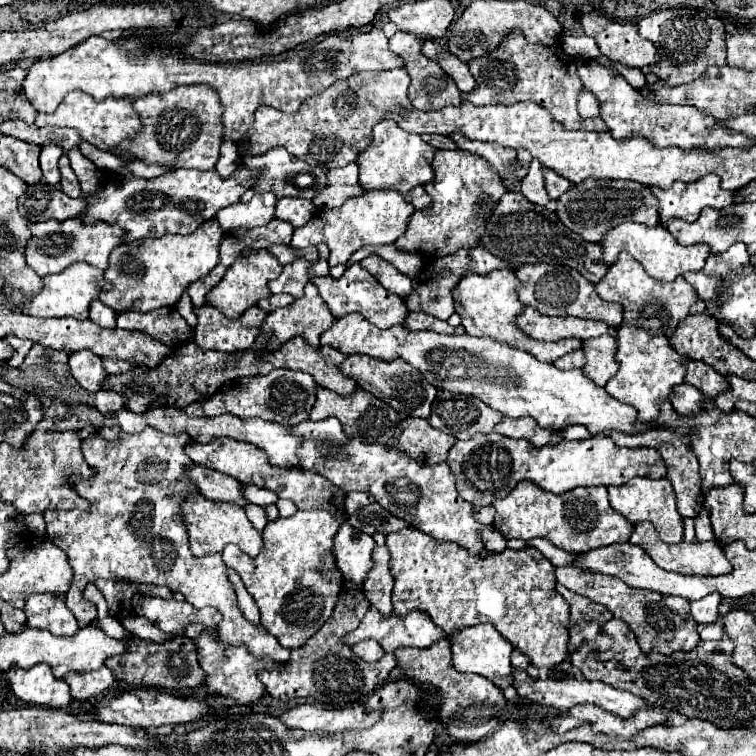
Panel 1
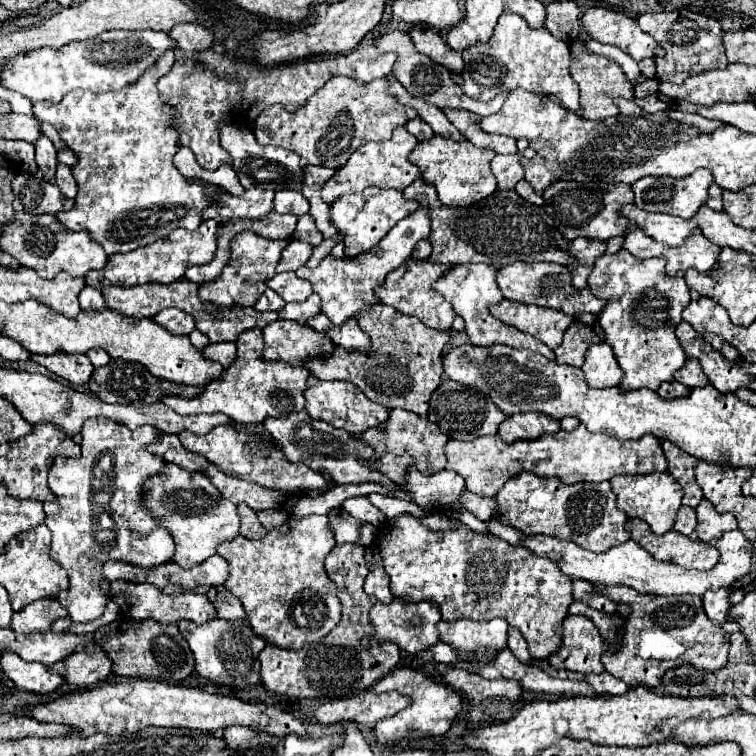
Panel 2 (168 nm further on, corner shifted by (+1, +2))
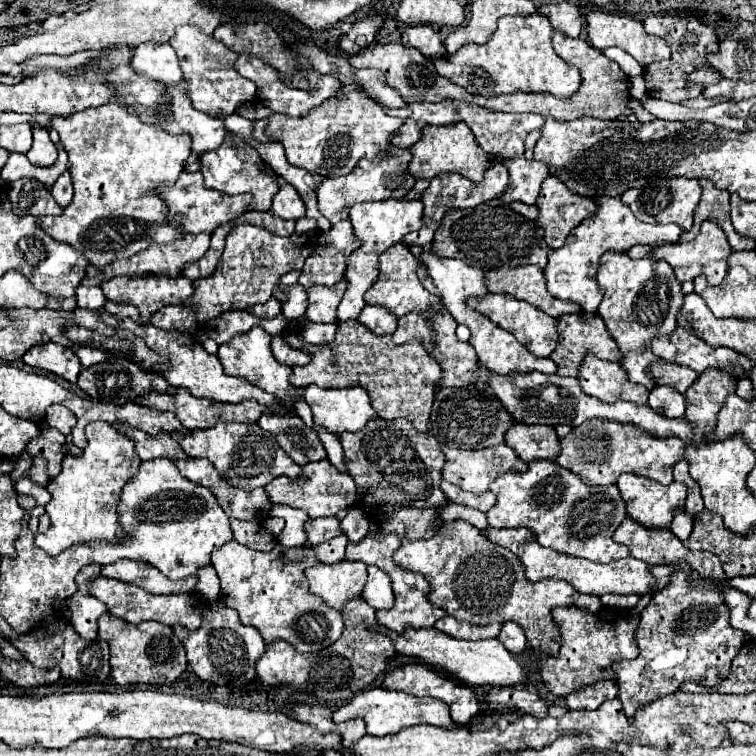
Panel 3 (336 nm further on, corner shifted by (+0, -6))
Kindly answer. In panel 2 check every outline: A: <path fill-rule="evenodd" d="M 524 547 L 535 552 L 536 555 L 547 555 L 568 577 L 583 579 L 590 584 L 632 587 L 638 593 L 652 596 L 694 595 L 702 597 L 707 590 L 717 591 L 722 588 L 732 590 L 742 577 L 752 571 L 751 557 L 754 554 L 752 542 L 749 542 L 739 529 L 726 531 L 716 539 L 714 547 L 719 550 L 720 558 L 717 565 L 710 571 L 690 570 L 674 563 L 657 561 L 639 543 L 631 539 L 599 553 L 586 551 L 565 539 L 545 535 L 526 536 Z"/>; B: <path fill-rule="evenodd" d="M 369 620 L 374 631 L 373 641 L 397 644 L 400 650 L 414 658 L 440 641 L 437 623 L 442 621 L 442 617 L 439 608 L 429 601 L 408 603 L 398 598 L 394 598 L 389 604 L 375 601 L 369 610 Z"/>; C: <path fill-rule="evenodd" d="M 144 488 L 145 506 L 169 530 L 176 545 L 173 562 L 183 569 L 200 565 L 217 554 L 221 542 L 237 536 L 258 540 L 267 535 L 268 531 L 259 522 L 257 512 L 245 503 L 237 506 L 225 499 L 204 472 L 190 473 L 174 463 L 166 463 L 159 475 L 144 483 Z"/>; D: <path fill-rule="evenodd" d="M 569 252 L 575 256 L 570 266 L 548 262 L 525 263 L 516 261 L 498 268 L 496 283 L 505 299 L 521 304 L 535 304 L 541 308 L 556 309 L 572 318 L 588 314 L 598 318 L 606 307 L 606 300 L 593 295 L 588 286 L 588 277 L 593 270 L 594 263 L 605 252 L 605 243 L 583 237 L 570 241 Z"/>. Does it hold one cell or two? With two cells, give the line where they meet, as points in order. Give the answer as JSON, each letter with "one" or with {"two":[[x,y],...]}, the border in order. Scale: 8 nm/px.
{"A":"one","B":"one","C":{"two":[[237,506],[237,513],[240,517],[240,535]]},"D":{"two":[[569,267],[571,282],[576,287],[588,286]]}}

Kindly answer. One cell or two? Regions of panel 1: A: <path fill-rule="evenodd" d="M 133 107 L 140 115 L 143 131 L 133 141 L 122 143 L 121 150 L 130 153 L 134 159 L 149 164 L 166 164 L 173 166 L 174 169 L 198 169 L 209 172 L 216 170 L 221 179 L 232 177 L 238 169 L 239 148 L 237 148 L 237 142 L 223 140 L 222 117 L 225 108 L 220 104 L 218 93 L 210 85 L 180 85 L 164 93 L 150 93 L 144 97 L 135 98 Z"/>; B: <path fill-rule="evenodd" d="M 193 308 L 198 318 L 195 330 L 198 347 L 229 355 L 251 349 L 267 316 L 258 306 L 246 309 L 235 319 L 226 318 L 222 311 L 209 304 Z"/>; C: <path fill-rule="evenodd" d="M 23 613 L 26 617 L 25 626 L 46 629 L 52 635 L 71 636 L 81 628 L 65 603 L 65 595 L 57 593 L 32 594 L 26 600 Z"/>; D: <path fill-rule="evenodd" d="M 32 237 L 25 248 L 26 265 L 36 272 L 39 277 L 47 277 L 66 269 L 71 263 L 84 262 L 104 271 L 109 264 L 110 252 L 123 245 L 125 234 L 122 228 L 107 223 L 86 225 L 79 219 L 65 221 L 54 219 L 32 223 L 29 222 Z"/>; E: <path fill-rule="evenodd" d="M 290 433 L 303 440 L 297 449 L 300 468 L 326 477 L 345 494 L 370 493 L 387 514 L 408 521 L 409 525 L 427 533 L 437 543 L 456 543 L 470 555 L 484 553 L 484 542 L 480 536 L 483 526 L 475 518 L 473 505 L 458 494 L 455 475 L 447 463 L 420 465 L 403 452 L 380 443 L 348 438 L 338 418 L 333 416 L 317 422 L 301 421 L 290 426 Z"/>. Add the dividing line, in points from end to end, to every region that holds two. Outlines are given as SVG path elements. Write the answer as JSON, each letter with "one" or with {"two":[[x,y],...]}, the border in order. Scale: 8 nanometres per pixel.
{"A":{"two":[[223,140],[218,149],[215,169]]},"B":"one","C":"one","D":"one","E":"one"}

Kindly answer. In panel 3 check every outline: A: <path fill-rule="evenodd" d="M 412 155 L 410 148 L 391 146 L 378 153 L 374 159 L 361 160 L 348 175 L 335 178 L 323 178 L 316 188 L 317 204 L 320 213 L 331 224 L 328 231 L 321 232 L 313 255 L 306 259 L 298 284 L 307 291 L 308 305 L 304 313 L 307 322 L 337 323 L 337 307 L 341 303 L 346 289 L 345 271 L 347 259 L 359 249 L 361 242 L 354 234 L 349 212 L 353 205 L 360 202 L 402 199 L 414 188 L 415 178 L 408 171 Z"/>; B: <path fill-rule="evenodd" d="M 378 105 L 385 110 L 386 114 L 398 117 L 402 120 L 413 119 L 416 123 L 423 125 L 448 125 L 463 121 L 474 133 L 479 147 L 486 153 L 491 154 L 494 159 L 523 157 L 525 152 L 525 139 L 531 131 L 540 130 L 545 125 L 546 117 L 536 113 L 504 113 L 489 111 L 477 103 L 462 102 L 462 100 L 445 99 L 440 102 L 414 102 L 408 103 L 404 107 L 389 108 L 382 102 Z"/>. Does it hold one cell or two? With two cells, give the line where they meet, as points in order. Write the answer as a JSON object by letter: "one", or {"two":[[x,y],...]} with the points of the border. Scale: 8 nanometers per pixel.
{"A":{"two":[[344,280],[340,279],[330,285],[315,284],[307,291]]},"B":"one"}

